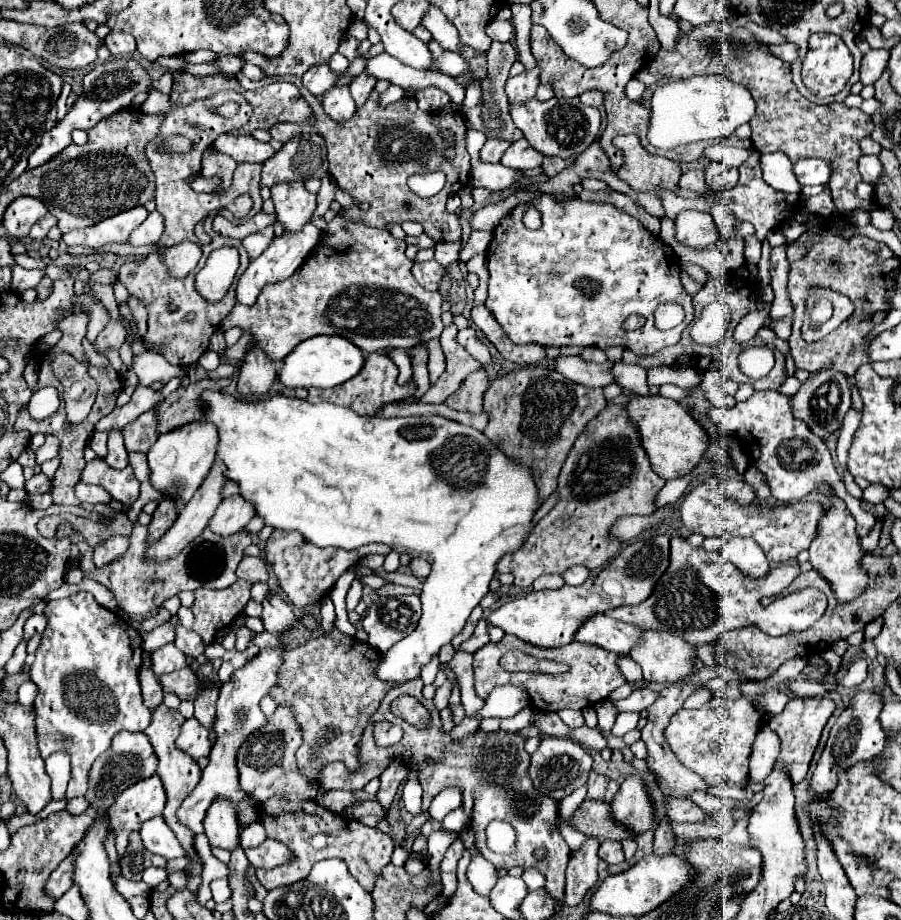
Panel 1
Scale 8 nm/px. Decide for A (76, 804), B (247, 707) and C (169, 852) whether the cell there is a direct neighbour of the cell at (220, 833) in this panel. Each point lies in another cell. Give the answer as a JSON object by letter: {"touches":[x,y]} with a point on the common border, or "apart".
{"A":"apart","B":{"touches":[226,801]},"C":"apart"}

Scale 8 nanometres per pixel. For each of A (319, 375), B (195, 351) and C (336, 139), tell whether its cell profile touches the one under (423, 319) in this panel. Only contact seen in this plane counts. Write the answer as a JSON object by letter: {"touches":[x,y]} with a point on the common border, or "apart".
{"A":{"touches":[326,334]},"B":{"touches":[228,316]},"C":{"touches":[362,221]}}

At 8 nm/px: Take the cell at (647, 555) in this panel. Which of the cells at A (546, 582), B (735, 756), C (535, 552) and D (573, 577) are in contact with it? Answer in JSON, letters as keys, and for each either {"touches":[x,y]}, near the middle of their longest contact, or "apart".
{"A":{"touches":[548,589]},"B":"apart","C":{"touches":[608,560]},"D":{"touches":[580,584]}}

